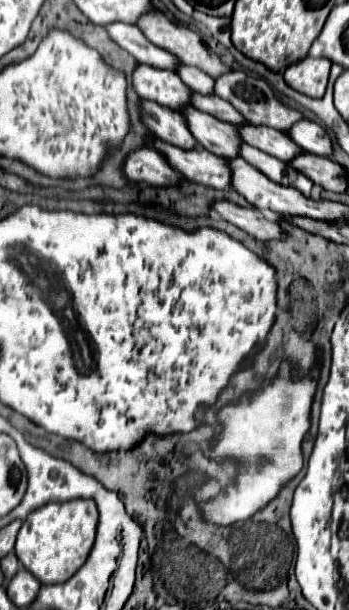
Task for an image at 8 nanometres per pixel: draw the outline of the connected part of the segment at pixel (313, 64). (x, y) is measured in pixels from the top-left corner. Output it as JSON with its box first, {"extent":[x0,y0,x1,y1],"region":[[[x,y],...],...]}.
{"extent":[284,58,332,98],"region":[[[304,58],[296,64],[290,64],[284,72],[284,80],[296,92],[302,92],[310,98],[322,98],[328,82],[332,62],[326,58]]]}

